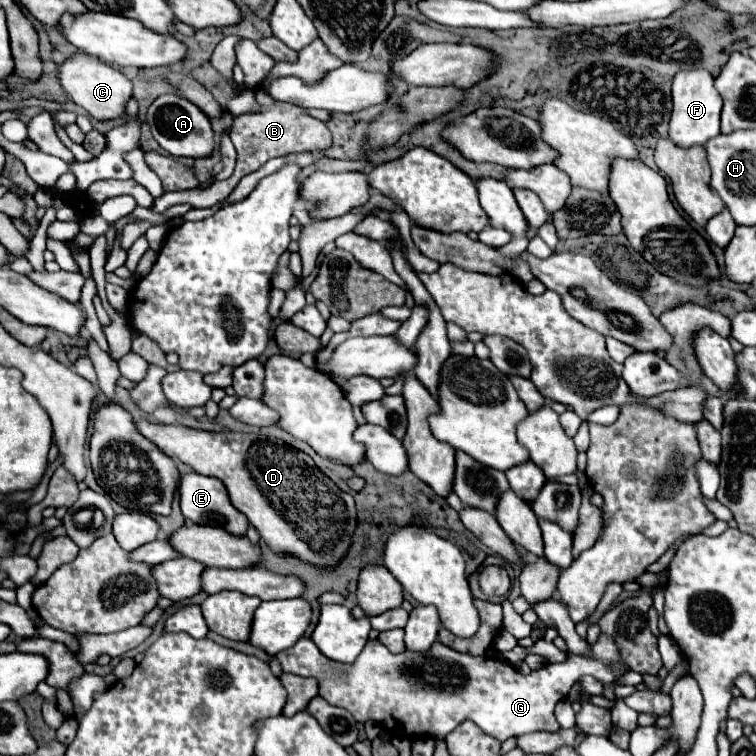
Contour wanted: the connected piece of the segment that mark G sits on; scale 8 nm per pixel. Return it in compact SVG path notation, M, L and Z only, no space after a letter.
M603 636L597 644L591 646L589 656L577 656L571 654L567 662L563 664L545 664L541 670L531 672L529 676L519 674L509 662L505 660L493 660L489 656L469 656L463 652L457 652L441 642L435 642L427 652L411 652L403 650L401 654L391 654L379 640L369 640L365 644L365 650L359 654L357 662L345 664L345 662L333 662L331 658L325 658L321 650L311 642L311 638L299 638L295 646L289 650L283 650L275 656L281 662L283 672L291 672L297 676L313 676L319 682L319 694L333 706L345 708L353 714L353 718L361 724L373 720L381 724L385 730L395 730L395 736L409 736L409 738L445 738L451 730L455 730L463 720L473 720L481 730L495 736L497 740L505 742L509 736L533 732L533 730L545 730L555 732L559 730L559 724L553 716L553 708L559 700L567 696L571 686L585 674L595 676L601 682L615 682L615 676L607 670L609 664L619 666L619 670L627 672L629 668L621 662L619 650L615 648L613 638Z

